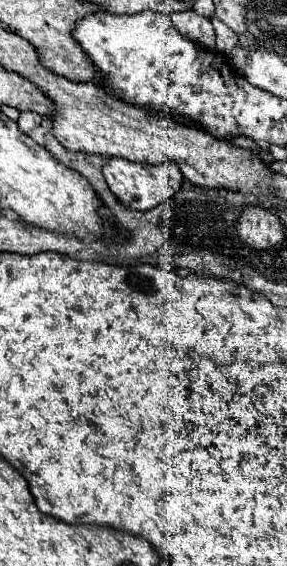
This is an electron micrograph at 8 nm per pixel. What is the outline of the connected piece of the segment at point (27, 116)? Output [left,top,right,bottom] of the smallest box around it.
[17,111,43,133]

